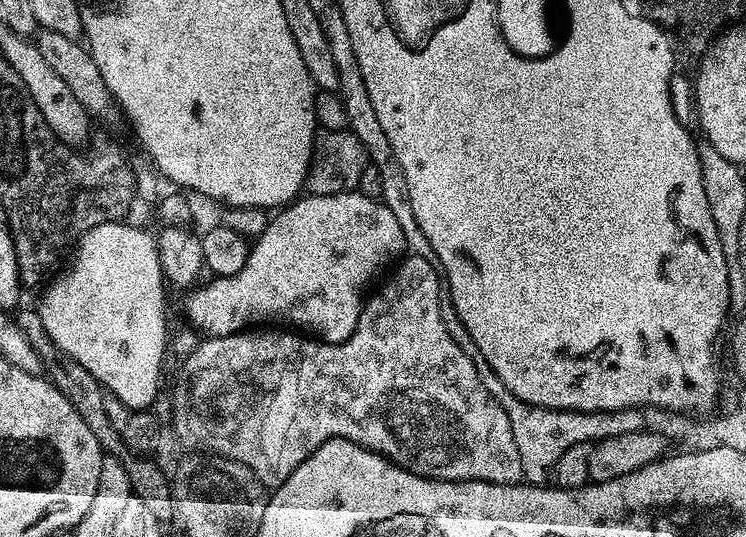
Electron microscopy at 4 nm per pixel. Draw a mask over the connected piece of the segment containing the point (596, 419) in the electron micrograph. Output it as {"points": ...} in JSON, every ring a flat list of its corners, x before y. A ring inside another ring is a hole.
{"points":[[501,380,487,381,493,398,506,410,510,418,510,430,514,430,514,442,518,445,518,458,522,458,524,480,543,485,553,475,559,459,578,443,599,442,609,436,621,436,623,432,639,432,645,427,644,412,627,408,621,412,559,412,553,408,535,408,522,402,510,392]]}

